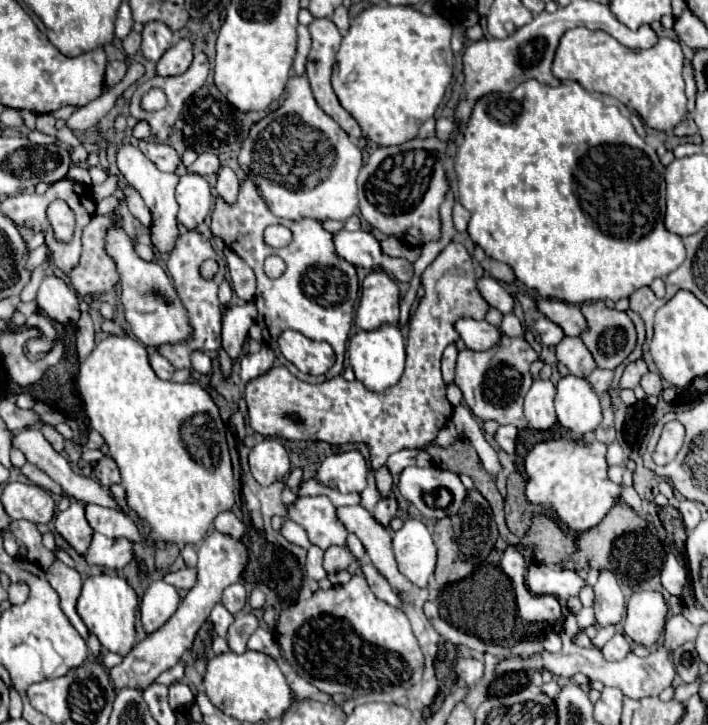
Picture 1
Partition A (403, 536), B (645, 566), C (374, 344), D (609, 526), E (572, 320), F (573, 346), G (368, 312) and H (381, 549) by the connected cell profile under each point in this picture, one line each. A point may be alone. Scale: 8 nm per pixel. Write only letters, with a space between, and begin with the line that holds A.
A
B D
C
E
F
G
H

